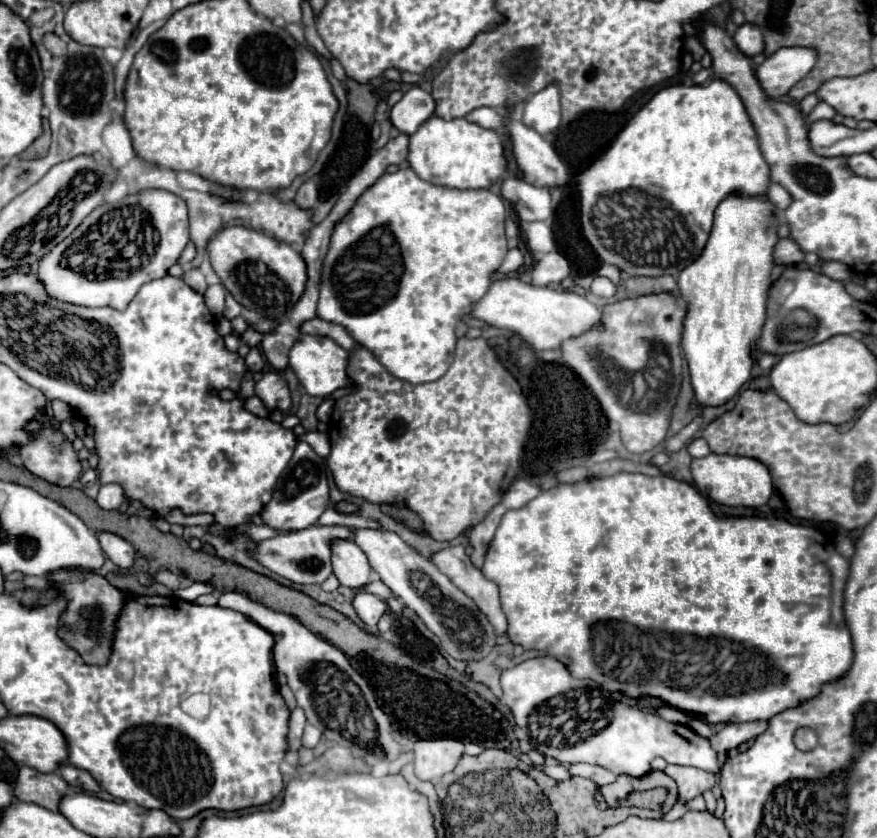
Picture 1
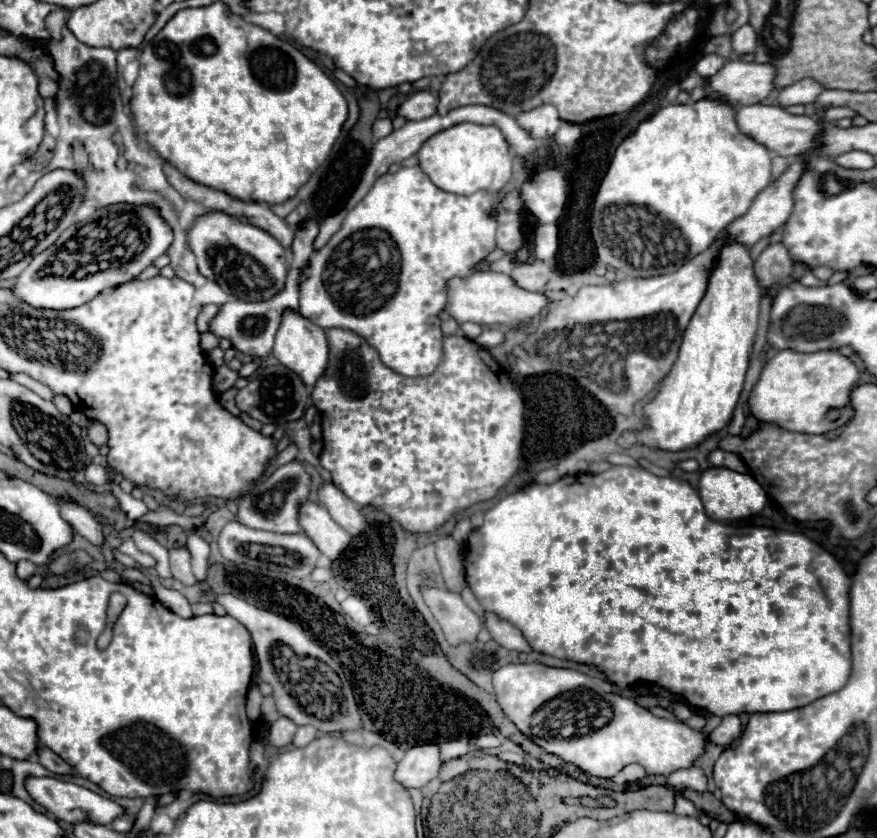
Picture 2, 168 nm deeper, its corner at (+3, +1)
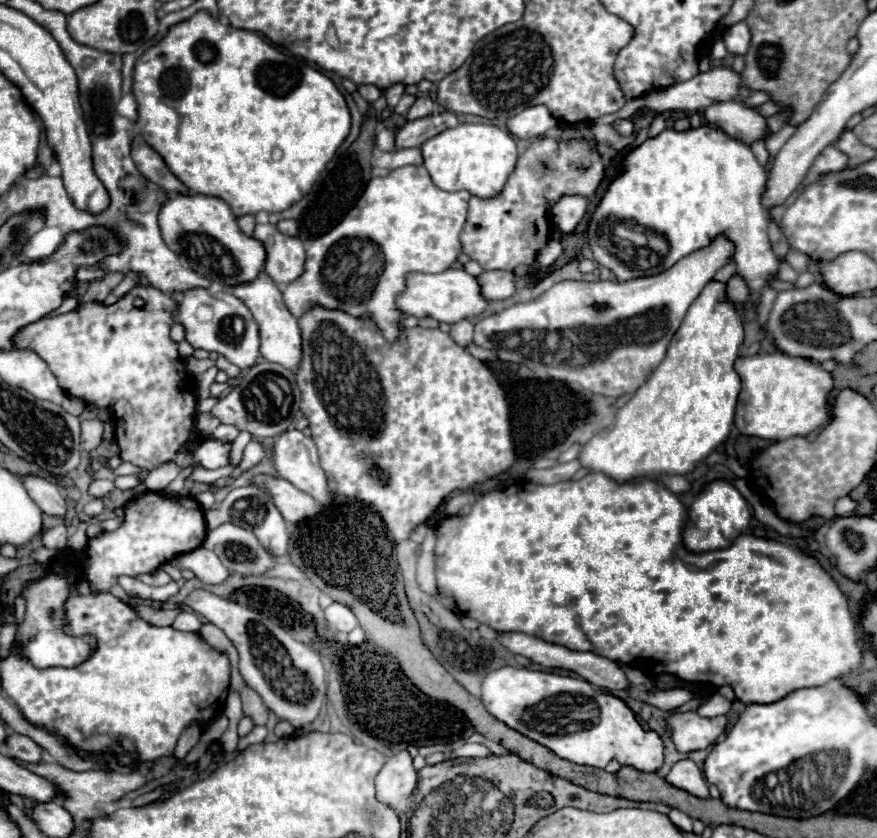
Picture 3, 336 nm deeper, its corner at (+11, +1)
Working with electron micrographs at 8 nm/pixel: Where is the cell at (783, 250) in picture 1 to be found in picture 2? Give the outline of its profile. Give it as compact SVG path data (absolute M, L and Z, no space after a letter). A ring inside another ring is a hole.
M770 244L754 262L754 276L760 288L772 288L776 284L784 284L792 272L792 258L786 252L784 244Z

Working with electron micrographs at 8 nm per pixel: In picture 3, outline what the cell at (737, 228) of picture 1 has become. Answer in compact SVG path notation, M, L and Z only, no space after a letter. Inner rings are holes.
M710 280L706 284L706 288L700 292L700 296L694 300L694 304L688 308L684 320L682 320L682 326L678 328L678 332L674 334L670 346L668 346L668 354L666 358L660 362L660 366L652 372L652 376L636 390L636 396L632 396L616 414L616 424L604 432L600 432L598 436L594 436L586 448L582 448L580 452L580 462L582 466L586 466L588 470L592 472L604 472L608 474L610 478L614 478L616 482L626 482L626 480L632 480L632 478L638 478L638 476L650 476L650 478L656 478L658 474L666 472L666 474L686 474L690 472L698 460L706 458L718 444L726 442L728 434L730 434L730 426L732 426L732 420L734 420L734 408L736 408L736 400L738 400L738 392L740 392L740 380L738 380L738 374L734 372L734 362L736 358L740 356L740 346L744 344L744 322L742 322L742 316L738 314L738 310L734 308L734 304L730 304L730 300L726 300L726 284L724 282L718 282L718 280Z

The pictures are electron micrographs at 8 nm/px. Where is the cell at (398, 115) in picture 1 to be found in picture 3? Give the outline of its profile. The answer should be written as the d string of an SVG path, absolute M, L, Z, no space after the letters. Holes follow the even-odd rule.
M418 96L416 102L410 106L408 114L406 114L406 120L418 120L418 118L424 118L428 114L432 114L434 110L434 102L430 100L430 96Z

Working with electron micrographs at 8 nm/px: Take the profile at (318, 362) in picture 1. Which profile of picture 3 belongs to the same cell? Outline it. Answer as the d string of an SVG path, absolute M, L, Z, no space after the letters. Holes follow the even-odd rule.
M262 272L254 282L238 284L238 286L230 288L230 292L236 298L244 300L244 304L250 308L256 322L260 324L260 340L262 340L260 352L262 352L262 356L270 362L282 364L284 368L298 370L298 364L302 360L302 330L298 328L298 318L290 316L290 310L286 308L286 304L282 300L282 292L270 280L270 276L266 272Z

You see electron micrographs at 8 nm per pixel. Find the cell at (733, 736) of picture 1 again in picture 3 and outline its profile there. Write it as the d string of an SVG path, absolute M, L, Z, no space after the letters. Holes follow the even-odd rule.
M696 712L672 714L668 718L674 744L680 752L692 752L712 746L726 730L726 716L702 718Z

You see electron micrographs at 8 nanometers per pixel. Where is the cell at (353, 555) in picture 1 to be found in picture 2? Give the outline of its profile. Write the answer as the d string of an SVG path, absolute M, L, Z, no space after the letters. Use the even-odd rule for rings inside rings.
M304 500L298 506L298 522L302 526L302 532L330 560L336 560L338 552L342 552L342 548L350 544L350 534L332 520L326 508L312 500Z

